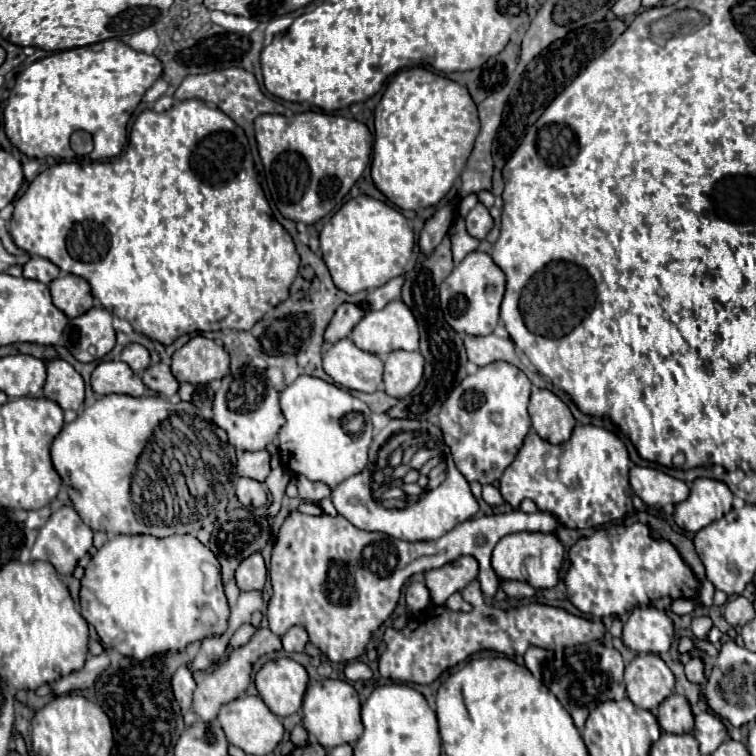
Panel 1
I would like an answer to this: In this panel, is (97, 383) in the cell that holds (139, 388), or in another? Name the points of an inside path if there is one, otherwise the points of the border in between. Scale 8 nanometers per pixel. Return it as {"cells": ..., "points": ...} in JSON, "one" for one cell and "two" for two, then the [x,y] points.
{"cells":"one","points":[[101,384]]}

